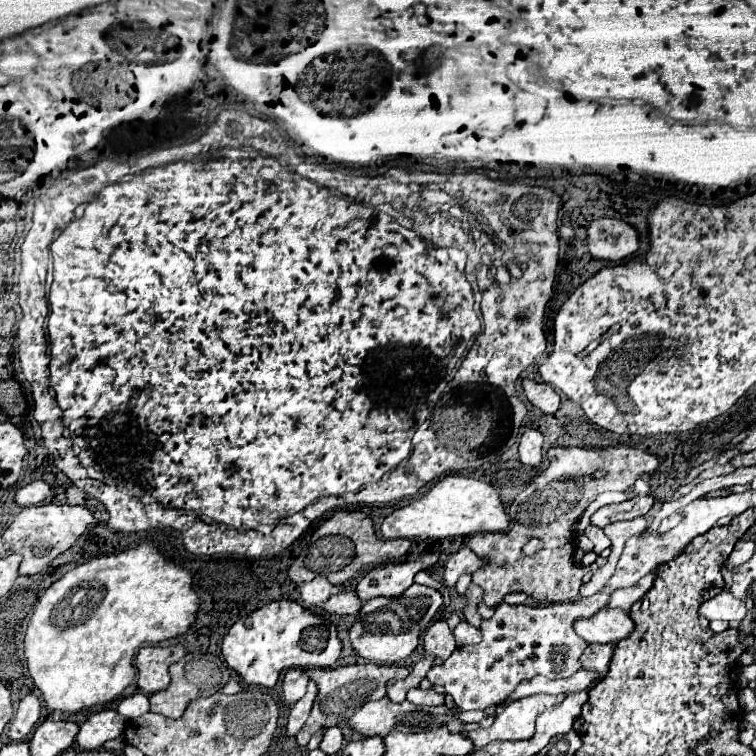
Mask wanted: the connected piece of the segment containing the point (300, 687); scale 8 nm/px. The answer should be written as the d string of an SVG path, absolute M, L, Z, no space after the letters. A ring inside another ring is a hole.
M288 670L282 680L284 700L288 704L298 702L306 694L306 686L308 686L308 676L304 674L304 670Z

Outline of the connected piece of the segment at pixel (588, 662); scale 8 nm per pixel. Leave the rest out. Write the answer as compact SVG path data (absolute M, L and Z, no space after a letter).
M590 644L582 658L582 668L586 670L600 670L600 674L608 672L608 664L612 658L614 646L608 644Z

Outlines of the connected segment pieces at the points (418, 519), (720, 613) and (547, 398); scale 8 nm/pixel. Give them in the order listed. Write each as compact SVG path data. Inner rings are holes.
M448 474L432 486L428 494L410 502L406 508L394 510L384 518L380 532L384 538L432 538L442 540L450 536L474 536L480 532L506 532L510 518L502 500L488 482L468 478L464 474Z
M722 590L718 596L706 600L700 606L700 614L708 620L742 620L746 616L746 604L742 600L736 600L730 592Z
M524 380L522 386L524 386L526 398L528 398L536 408L540 408L542 412L554 414L554 412L560 408L560 396L554 392L552 386L542 384L542 382L534 382L534 380Z

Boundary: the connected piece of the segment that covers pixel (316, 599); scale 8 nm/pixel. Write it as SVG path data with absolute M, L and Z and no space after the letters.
M318 574L310 582L300 584L300 600L302 600L302 606L304 608L318 608L318 606L322 606L330 598L330 594L332 594L330 590L332 590L332 584L322 574Z

